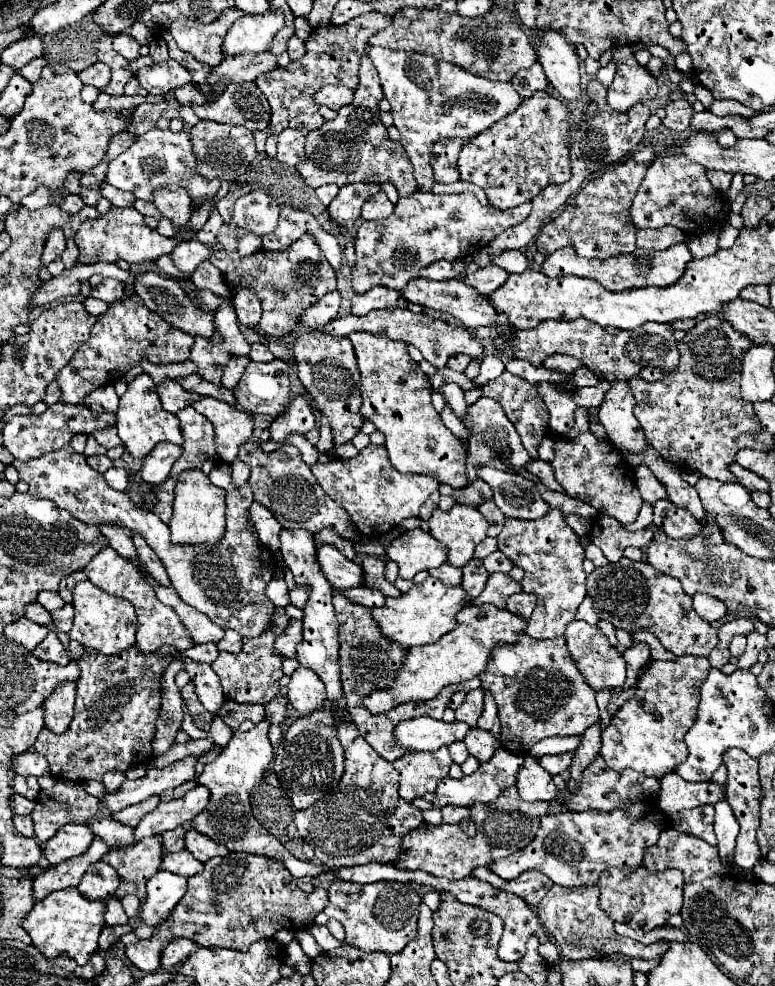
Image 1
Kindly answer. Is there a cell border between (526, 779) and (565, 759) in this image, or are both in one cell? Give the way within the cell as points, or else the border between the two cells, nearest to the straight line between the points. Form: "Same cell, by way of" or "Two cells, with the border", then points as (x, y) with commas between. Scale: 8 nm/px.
Two cells, with the border (537, 759), (537, 762), (547, 772), (549, 772), (549, 774), (553, 775)

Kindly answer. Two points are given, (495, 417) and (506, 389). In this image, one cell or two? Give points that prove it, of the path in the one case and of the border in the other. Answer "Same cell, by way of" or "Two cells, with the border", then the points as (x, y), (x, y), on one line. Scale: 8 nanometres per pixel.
Two cells, with the border (483, 396), (493, 398), (503, 407), (507, 418), (513, 422), (518, 435), (521, 437), (525, 450), (532, 456), (532, 460)

